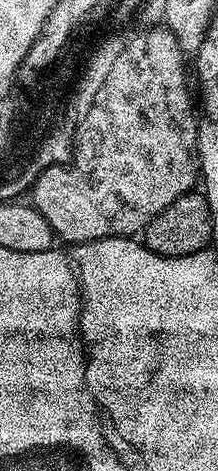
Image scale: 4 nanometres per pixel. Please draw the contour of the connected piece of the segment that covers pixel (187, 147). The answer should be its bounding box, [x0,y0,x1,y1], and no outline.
[28,27,200,245]

